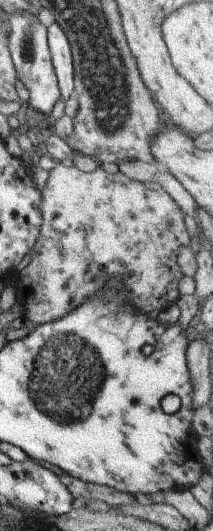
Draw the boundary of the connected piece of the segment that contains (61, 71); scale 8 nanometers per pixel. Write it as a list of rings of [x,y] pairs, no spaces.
[[[55,22],[48,28],[48,50],[58,81],[60,96],[66,101],[75,95],[72,49],[67,36]]]

